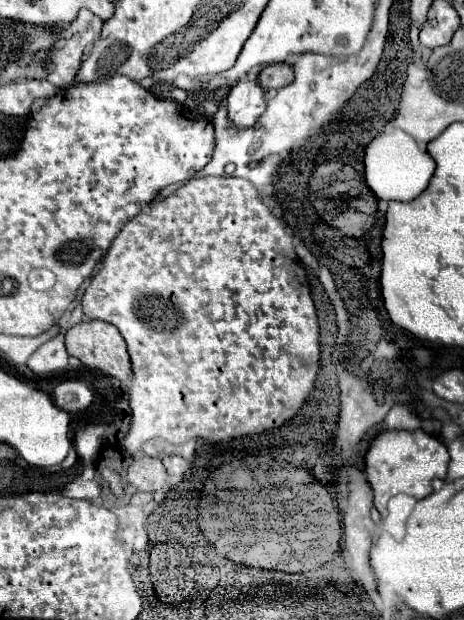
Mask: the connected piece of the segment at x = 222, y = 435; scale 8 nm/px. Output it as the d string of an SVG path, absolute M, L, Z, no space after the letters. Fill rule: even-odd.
M229 175L193 177L167 199L145 207L139 215L135 215L135 219L131 219L119 231L119 235L111 243L111 249L103 257L101 269L95 273L95 277L85 289L81 307L87 319L101 319L115 325L121 331L123 339L127 341L127 349L133 365L133 381L129 387L129 405L133 411L133 421L125 437L123 449L129 455L135 455L141 443L153 437L161 437L175 445L181 445L189 439L207 439L211 443L221 443L243 435L255 435L255 433L281 427L281 423L287 423L289 419L293 419L293 415L299 413L299 409L305 405L309 393L315 387L321 343L319 343L319 323L311 299L311 289L307 283L307 273L295 253L293 237L287 233L287 225L273 215L271 207L265 203L261 193L247 179L229 177Z

